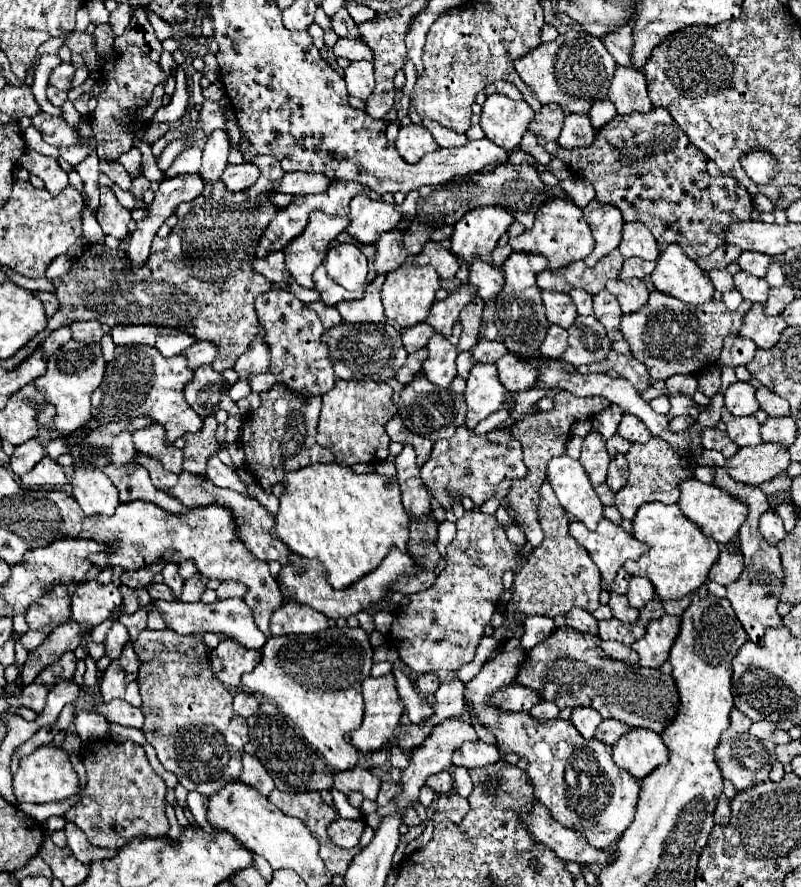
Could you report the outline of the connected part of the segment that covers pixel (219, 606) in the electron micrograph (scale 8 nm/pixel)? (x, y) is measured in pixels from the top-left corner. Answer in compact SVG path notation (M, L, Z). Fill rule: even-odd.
M224 598L214 604L186 604L180 600L164 602L164 600L152 600L148 604L150 610L158 610L166 622L166 628L176 632L176 634L192 634L192 636L204 636L206 632L222 632L228 634L234 642L246 646L246 648L256 648L260 650L266 644L266 636L256 628L254 618L250 608L244 604L242 598Z

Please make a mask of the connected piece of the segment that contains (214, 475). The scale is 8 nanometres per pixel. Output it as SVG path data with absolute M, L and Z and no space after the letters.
M212 456L212 458L208 460L206 470L204 470L204 474L200 474L200 478L208 480L208 482L212 482L212 484L216 484L216 486L230 488L230 490L236 490L236 492L240 492L240 494L246 494L246 486L244 486L242 480L238 478L236 470L224 466L218 456Z

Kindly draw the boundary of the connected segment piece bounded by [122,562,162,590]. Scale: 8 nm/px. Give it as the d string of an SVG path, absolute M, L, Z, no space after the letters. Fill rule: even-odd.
M156 562L142 570L132 570L132 574L128 574L128 578L122 578L122 584L126 584L128 588L134 588L134 590L146 588L152 582L154 574L158 574L158 572L162 572L162 562Z

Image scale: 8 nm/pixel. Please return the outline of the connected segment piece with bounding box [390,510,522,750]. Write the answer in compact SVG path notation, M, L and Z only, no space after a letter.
M480 510L467 511L464 516L456 521L456 536L446 547L448 566L444 572L436 578L436 584L428 588L426 592L418 592L410 596L410 602L400 610L400 614L394 616L392 628L390 628L390 640L396 646L400 660L414 672L432 672L440 678L440 692L436 692L436 706L434 716L428 718L424 724L408 724L404 726L396 740L404 750L412 750L414 746L420 746L428 732L432 732L434 726L448 718L458 718L464 712L464 682L456 676L456 672L474 660L476 648L480 644L480 638L484 636L486 626L490 624L490 618L496 610L496 604L500 600L502 588L502 574L506 570L516 572L522 566L522 546L516 546L506 536L506 526L496 520L494 514L482 514Z

